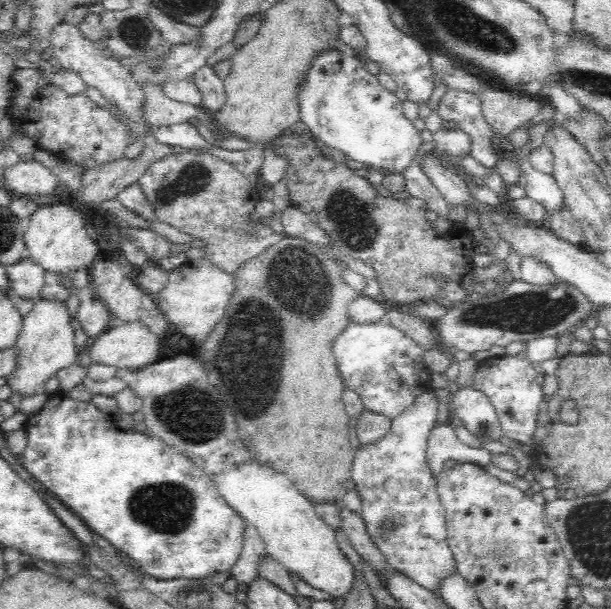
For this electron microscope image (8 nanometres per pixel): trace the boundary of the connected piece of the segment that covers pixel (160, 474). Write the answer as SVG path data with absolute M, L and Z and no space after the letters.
M57 393L50 396L47 403L36 414L28 418L28 422L23 428L27 433L28 443L25 452L17 459L18 467L26 475L32 477L35 484L51 496L54 496L73 514L77 515L86 527L93 533L97 533L107 539L117 551L122 551L127 557L133 559L143 573L159 580L167 579L205 579L210 578L215 573L223 571L231 572L235 563L239 560L244 537L245 521L241 516L227 505L223 497L216 489L216 483L201 468L196 467L187 457L175 452L169 445L165 445L157 437L149 437L143 433L127 433L123 429L117 429L114 425L113 416L101 412L91 400L78 401L70 398L65 393Z

